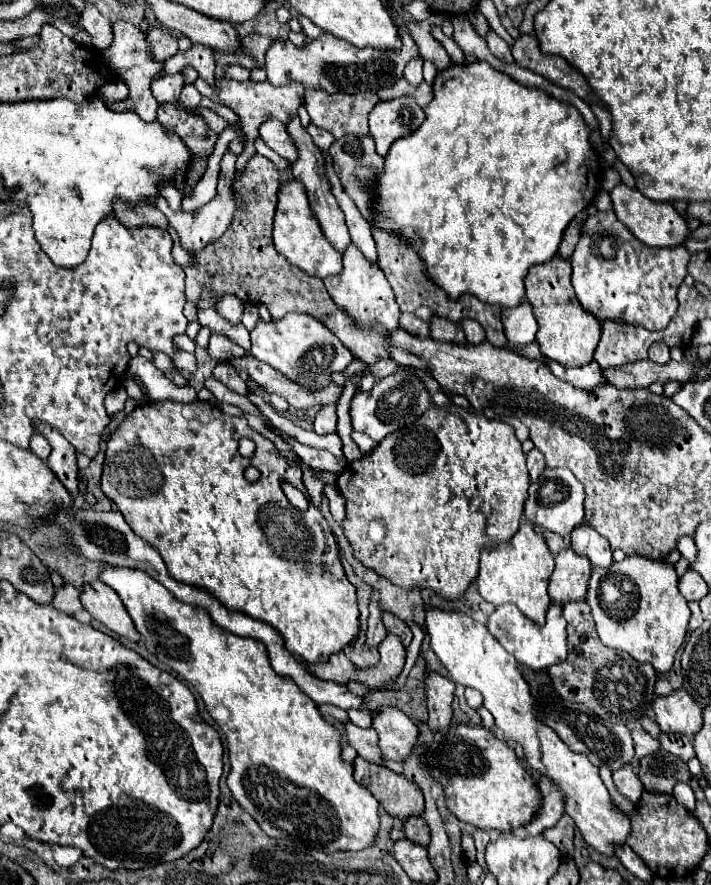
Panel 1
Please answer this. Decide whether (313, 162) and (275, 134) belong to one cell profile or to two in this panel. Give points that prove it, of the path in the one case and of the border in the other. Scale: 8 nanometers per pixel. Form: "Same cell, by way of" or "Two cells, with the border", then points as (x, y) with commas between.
Two cells, with the border (286, 124), (286, 130), (288, 131), (290, 138), (293, 138), (293, 141), (297, 144), (298, 147), (298, 161), (295, 164), (293, 164)

